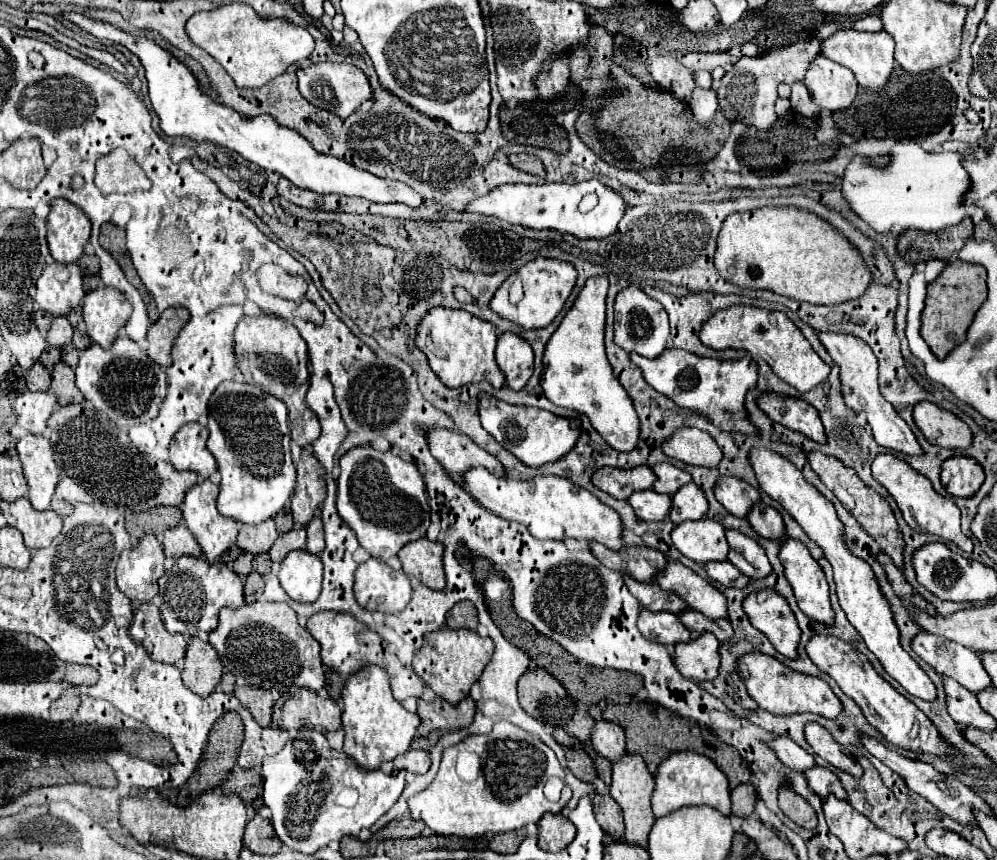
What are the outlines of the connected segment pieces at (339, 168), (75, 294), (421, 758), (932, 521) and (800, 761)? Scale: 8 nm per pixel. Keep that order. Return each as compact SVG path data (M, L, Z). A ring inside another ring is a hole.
M63 12L63 18L69 22L77 24L85 32L91 32L95 38L111 40L117 44L123 44L127 50L131 50L139 60L141 66L145 68L145 78L149 84L149 98L151 104L161 120L161 130L167 136L189 136L193 140L209 140L219 146L225 146L229 150L239 152L245 160L265 168L267 172L277 172L295 182L295 186L303 186L307 190L315 190L319 194L343 194L343 196L359 196L367 198L371 202L403 202L411 208L421 206L423 198L409 188L407 184L399 180L387 180L387 178L377 178L369 172L357 170L349 162L319 154L311 142L307 142L297 130L291 130L287 126L277 124L269 114L261 114L255 118L243 118L239 112L231 110L229 106L223 106L215 100L211 100L207 94L201 92L197 78L193 72L181 64L173 54L157 46L149 38L137 38L127 34L121 28L115 28L107 22L89 18L79 12Z
M51 262L37 280L35 302L53 316L67 316L83 298L83 276L77 264Z
M409 750L407 754L393 760L391 774L397 774L399 770L407 770L413 774L425 774L429 770L429 754L423 750Z
M879 454L873 460L873 478L883 484L889 494L895 498L899 510L903 512L905 522L915 530L915 532L923 532L923 534L933 534L939 538L945 538L957 546L961 546L963 552L971 554L973 552L973 542L961 532L961 512L955 506L955 502L951 498L945 498L941 494L937 494L929 482L929 478L925 478L923 474L919 474L917 470L913 470L905 460L895 458L893 454Z
M777 736L777 738L769 740L767 746L775 752L775 756L781 760L781 764L787 766L787 768L791 768L791 770L805 772L807 768L815 766L813 756L809 752L805 752L801 746L797 746L791 738Z

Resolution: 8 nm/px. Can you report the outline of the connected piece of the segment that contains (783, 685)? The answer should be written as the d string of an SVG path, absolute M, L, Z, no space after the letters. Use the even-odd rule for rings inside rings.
M749 652L743 654L739 660L739 674L743 678L743 684L747 686L749 696L767 712L771 714L795 714L795 712L813 712L825 718L837 718L843 710L841 700L833 694L829 684L815 676L805 676L801 672L793 672L785 664L781 664L777 658L761 654L761 652Z

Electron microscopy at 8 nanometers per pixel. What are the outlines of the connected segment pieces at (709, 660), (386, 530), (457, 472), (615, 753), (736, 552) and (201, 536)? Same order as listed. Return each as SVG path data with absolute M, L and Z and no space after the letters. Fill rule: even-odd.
M701 634L689 642L675 644L673 664L691 680L713 680L719 670L719 640L713 634Z
M357 446L339 460L339 466L337 512L373 558L389 560L405 544L425 536L431 524L429 504L423 476L413 462L405 462L391 452L367 452L367 448Z
M429 428L427 446L429 446L429 452L447 470L447 474L453 476L455 480L459 480L459 476L463 474L463 470L467 470L467 466L485 466L493 474L505 474L501 462L497 462L495 456L479 448L463 432Z
M601 720L593 726L591 734L593 750L599 752L599 756L607 758L609 762L617 762L625 754L625 734L619 724Z
M727 530L725 536L729 542L727 560L739 568L741 574L751 580L759 580L771 574L771 564L765 556L765 550L753 538L741 534L739 530Z
M203 480L201 484L195 484L191 490L187 490L187 496L185 496L185 502L181 506L183 510L183 518L185 518L185 524L187 528L193 532L195 540L199 542L201 550L203 550L203 556L207 558L209 564L217 562L219 556L229 550L235 542L237 542L237 532L239 532L239 524L235 520L229 520L225 516L221 516L215 508L215 500L217 500L217 494L219 494L219 488L209 482L209 480Z

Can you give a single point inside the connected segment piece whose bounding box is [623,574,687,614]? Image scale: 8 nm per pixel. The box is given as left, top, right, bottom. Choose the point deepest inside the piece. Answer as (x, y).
(650, 596)

